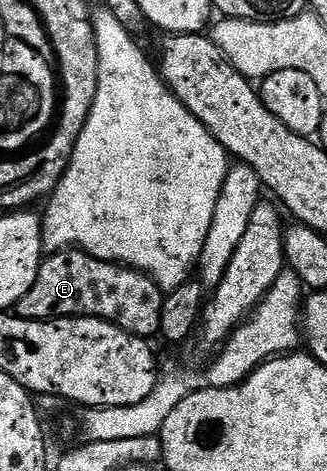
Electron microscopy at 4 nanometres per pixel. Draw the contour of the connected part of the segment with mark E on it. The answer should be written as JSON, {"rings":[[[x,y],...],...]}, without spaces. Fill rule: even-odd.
{"rings":[[[71,249],[55,251],[43,258],[36,273],[36,281],[32,281],[32,289],[28,289],[28,293],[24,293],[24,297],[20,297],[16,314],[20,319],[93,317],[114,323],[120,329],[130,332],[131,335],[157,336],[163,298],[164,292],[158,288],[158,284],[149,277],[143,277],[134,268],[116,263],[105,263],[103,259],[92,257],[86,251]]]}

